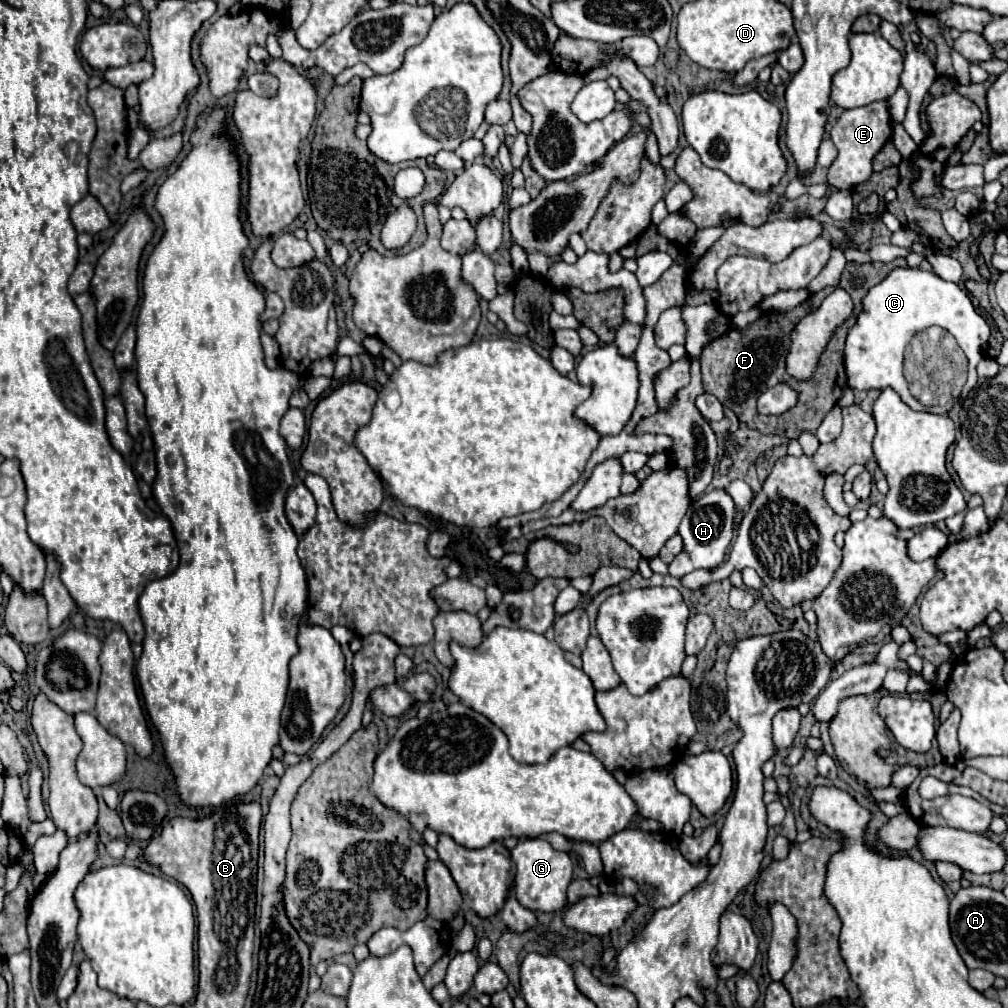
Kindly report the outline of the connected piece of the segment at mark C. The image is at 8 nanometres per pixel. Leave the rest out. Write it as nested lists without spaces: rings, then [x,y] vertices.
[[[893,269],[879,285],[871,287],[863,299],[863,311],[857,315],[855,325],[847,333],[845,345],[845,371],[847,385],[851,389],[869,391],[869,389],[887,389],[891,387],[903,403],[907,403],[913,411],[933,411],[923,407],[909,393],[907,381],[903,377],[903,351],[911,337],[931,325],[947,329],[963,349],[969,359],[968,378],[961,392],[961,398],[977,385],[977,363],[983,357],[983,347],[989,339],[989,325],[981,315],[975,313],[975,307],[969,301],[969,295],[959,289],[955,283],[943,281],[933,271],[921,269]]]

